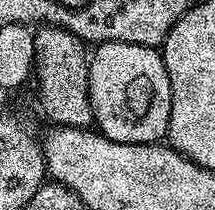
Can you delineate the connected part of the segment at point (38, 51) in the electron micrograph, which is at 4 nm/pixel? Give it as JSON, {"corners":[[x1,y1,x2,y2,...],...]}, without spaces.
{"corners":[[43,26,34,35,34,73,33,77,38,78,38,102,42,105,42,110,46,113,46,118,50,124,54,126,67,126,68,128,78,128,85,130,94,126,94,113,92,112,92,104,90,103,90,89,88,88,88,76,90,75,90,64,88,61,88,50,82,41,80,41,71,30,67,30,64,26]]}

